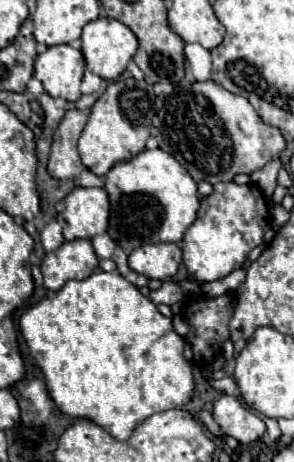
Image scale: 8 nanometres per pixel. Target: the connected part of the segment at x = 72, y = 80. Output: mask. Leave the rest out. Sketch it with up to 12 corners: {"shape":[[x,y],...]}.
{"shape":[[69,44],[35,60],[35,78],[47,94],[81,98],[85,58]]}

